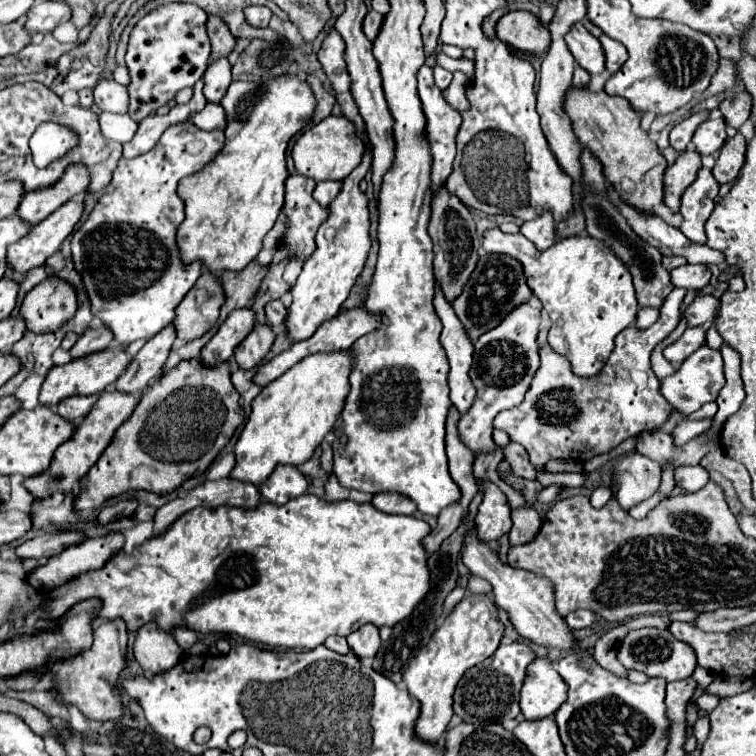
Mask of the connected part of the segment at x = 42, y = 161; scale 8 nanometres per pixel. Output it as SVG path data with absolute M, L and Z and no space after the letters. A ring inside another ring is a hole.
M41 124L31 136L31 152L37 168L49 166L53 160L61 158L67 150L77 146L77 136L69 128L59 124Z

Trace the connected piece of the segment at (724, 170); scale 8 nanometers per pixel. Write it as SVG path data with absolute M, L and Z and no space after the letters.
M735 134L723 144L713 168L713 176L719 180L719 184L729 184L739 176L741 166L745 164L745 146L747 144L741 134Z

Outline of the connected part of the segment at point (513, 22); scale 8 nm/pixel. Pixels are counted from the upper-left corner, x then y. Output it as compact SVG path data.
M511 10L501 16L495 24L495 32L501 42L525 54L541 56L551 44L549 30L535 14L527 10Z

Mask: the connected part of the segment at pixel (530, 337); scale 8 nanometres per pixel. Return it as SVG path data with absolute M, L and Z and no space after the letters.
M525 302L513 308L513 312L509 312L509 316L505 316L505 320L501 320L499 326L495 326L491 332L485 332L475 342L473 366L469 376L477 388L477 396L471 410L465 412L459 420L459 436L463 444L473 450L473 454L495 450L495 444L491 440L493 418L501 410L521 404L525 392L529 390L535 370L539 368L539 352L535 344L539 326L541 326L541 308L533 306L531 302Z

